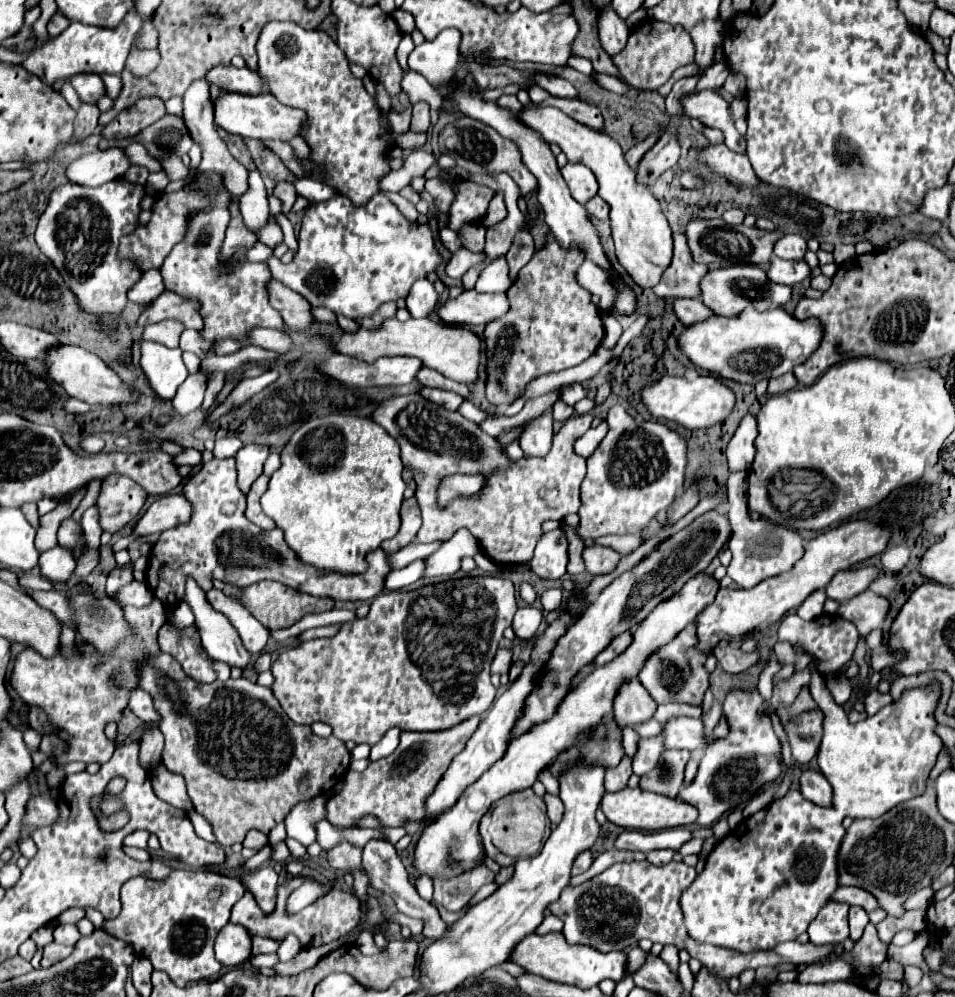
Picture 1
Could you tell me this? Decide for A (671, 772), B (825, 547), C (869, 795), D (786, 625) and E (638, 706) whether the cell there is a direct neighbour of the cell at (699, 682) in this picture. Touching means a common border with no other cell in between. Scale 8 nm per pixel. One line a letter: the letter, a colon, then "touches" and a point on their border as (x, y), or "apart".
A: apart
B: touches (695, 642)
C: apart
D: apart
E: touches (647, 691)

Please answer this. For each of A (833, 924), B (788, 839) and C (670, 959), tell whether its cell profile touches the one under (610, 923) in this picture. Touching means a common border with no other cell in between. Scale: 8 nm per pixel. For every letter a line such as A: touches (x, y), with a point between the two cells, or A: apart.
A: touches (822, 944)
B: touches (719, 946)
C: touches (673, 946)

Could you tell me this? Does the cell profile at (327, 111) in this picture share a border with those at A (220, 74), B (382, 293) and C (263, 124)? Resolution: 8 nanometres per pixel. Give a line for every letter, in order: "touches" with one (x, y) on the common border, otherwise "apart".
A: touches (264, 79)
B: touches (358, 204)
C: touches (292, 107)

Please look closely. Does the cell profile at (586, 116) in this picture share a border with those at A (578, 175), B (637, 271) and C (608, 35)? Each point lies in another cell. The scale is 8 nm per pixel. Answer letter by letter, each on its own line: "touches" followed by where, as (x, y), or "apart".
A: apart
B: touches (572, 117)
C: apart

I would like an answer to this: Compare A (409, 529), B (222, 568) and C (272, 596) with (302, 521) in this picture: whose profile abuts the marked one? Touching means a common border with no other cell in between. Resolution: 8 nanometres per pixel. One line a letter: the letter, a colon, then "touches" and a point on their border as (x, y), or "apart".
A: touches (399, 525)
B: touches (321, 567)
C: apart

